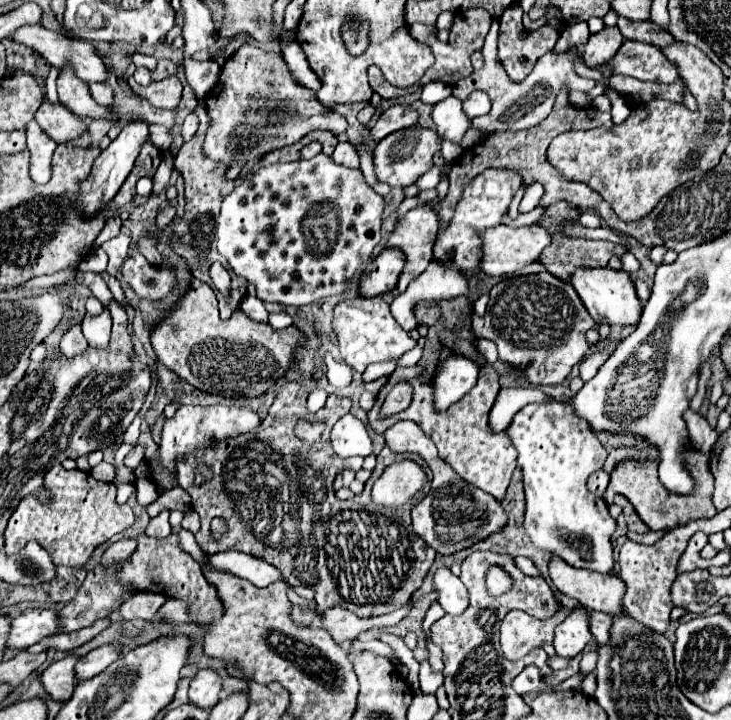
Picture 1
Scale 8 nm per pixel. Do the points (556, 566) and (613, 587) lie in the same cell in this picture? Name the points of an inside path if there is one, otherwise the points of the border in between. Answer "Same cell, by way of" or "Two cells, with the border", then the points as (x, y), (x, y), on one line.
Same cell, by way of (568, 578)

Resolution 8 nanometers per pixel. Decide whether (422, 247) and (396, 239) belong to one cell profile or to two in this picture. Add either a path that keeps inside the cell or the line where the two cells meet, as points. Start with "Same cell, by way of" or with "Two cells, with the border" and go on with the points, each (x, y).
Same cell, by way of (408, 249)

